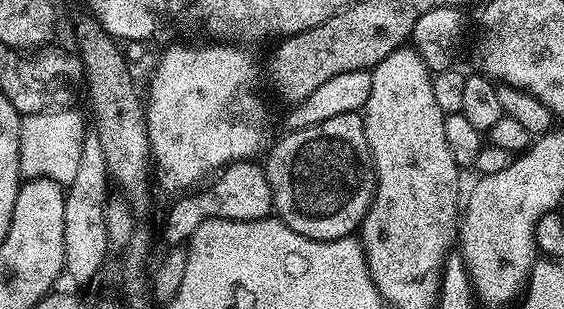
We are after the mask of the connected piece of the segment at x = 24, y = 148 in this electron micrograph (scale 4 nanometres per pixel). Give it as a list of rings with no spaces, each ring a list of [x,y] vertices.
[[[75,109],[42,111],[22,116],[19,124],[19,174],[24,180],[52,179],[69,184],[81,161],[81,145],[85,134],[83,119]]]

